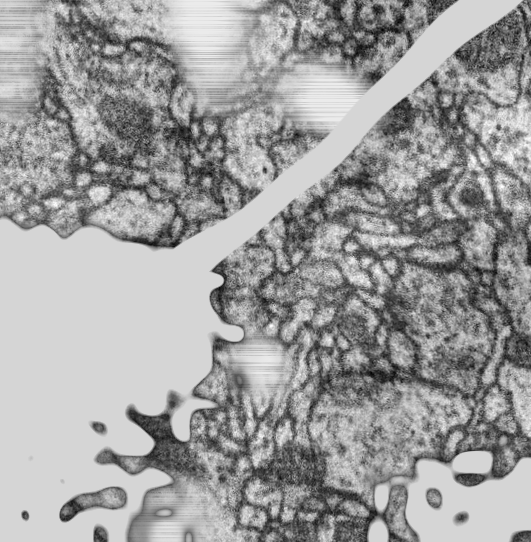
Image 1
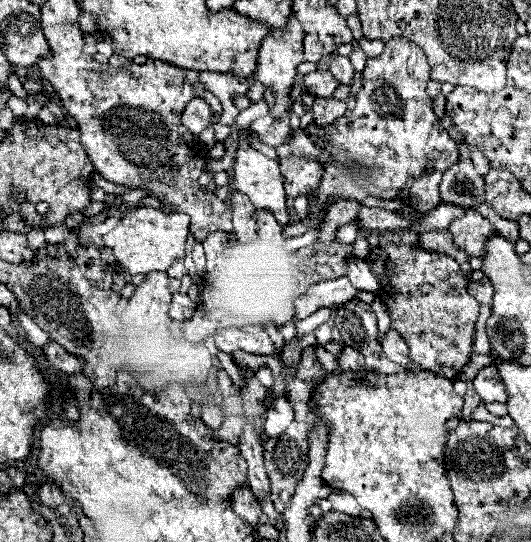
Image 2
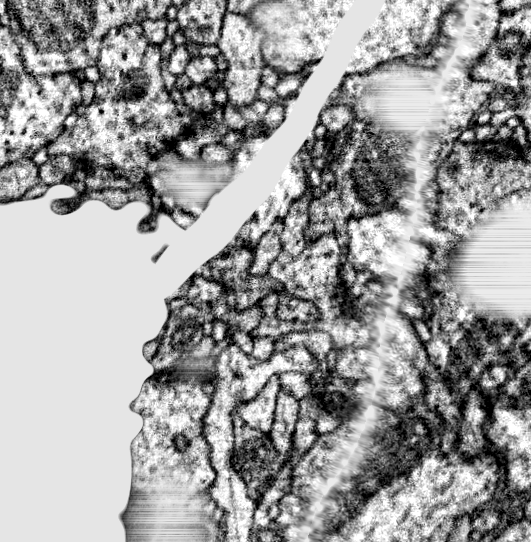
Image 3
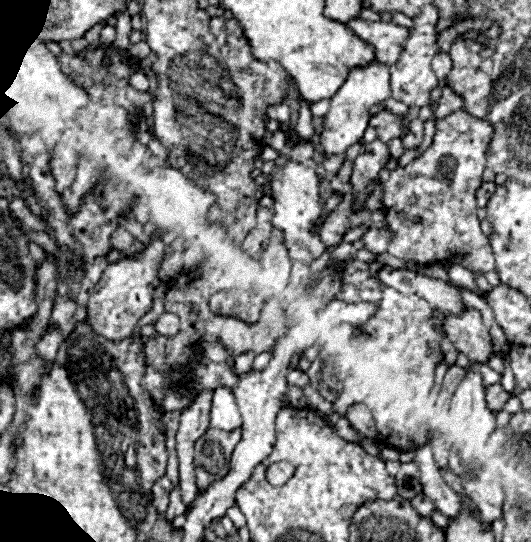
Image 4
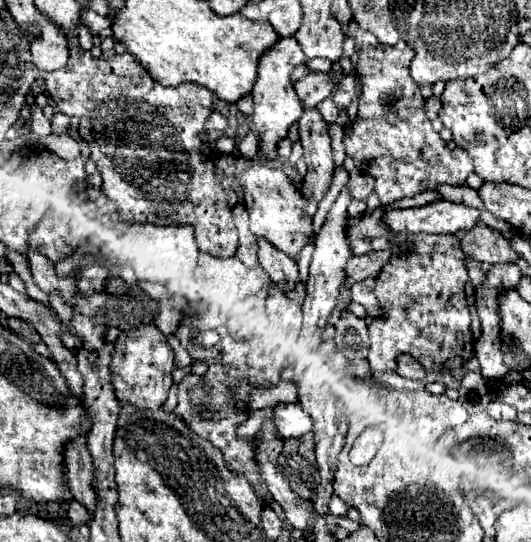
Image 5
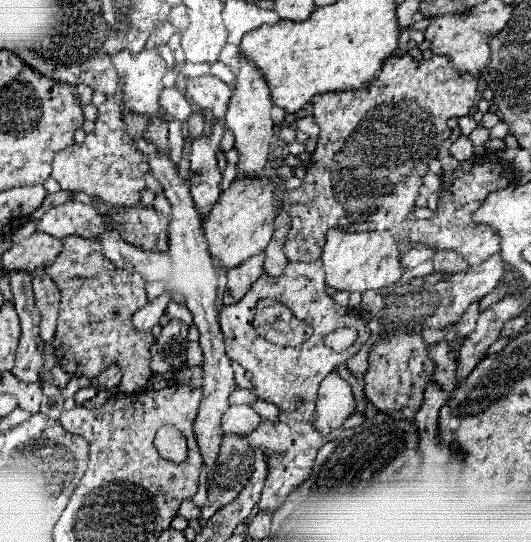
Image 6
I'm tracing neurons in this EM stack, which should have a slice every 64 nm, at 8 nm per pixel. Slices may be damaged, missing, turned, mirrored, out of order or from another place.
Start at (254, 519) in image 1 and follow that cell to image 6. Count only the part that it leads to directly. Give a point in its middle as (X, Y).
(258, 530)

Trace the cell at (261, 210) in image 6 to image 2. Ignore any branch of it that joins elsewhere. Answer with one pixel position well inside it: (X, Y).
(260, 178)

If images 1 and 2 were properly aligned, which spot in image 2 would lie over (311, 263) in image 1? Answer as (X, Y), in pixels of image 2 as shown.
(304, 256)

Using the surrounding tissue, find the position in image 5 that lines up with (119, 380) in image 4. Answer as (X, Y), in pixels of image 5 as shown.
(179, 434)

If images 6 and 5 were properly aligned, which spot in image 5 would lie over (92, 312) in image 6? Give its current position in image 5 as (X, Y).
(432, 309)

